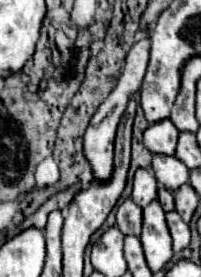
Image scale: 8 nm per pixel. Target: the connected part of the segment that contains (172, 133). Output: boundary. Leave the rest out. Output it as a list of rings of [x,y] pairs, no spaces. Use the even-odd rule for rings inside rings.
[[[162,119],[162,123],[152,123],[144,131],[144,145],[152,153],[174,155],[178,143],[178,129],[170,119]]]

